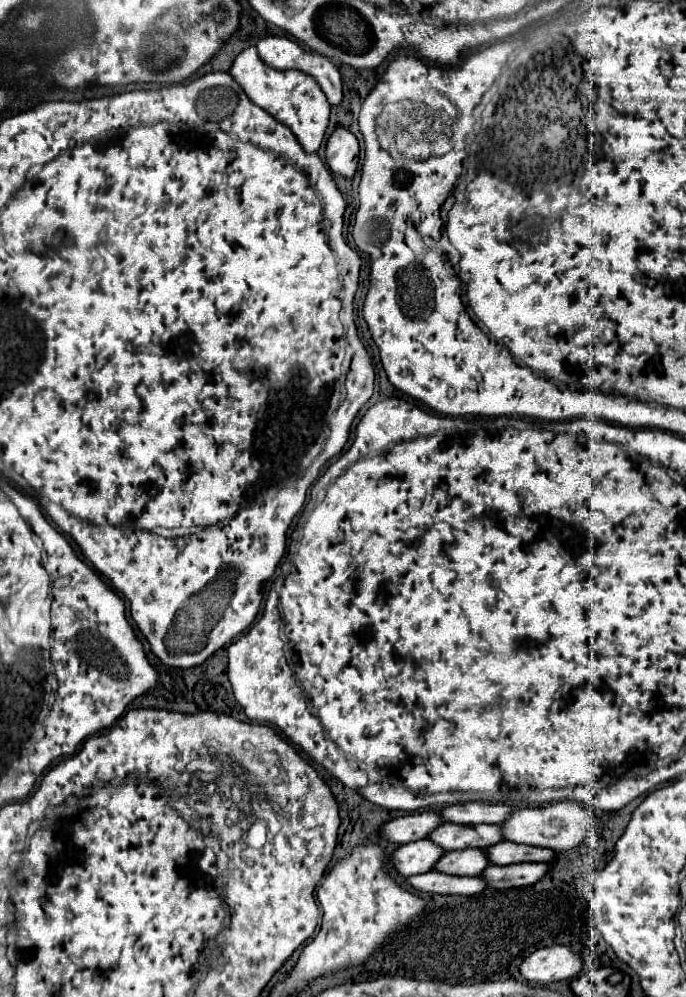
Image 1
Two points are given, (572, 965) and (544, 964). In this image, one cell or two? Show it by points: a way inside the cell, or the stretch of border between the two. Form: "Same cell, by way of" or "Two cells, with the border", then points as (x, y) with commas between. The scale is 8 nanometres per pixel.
Same cell, by way of (558, 968)

